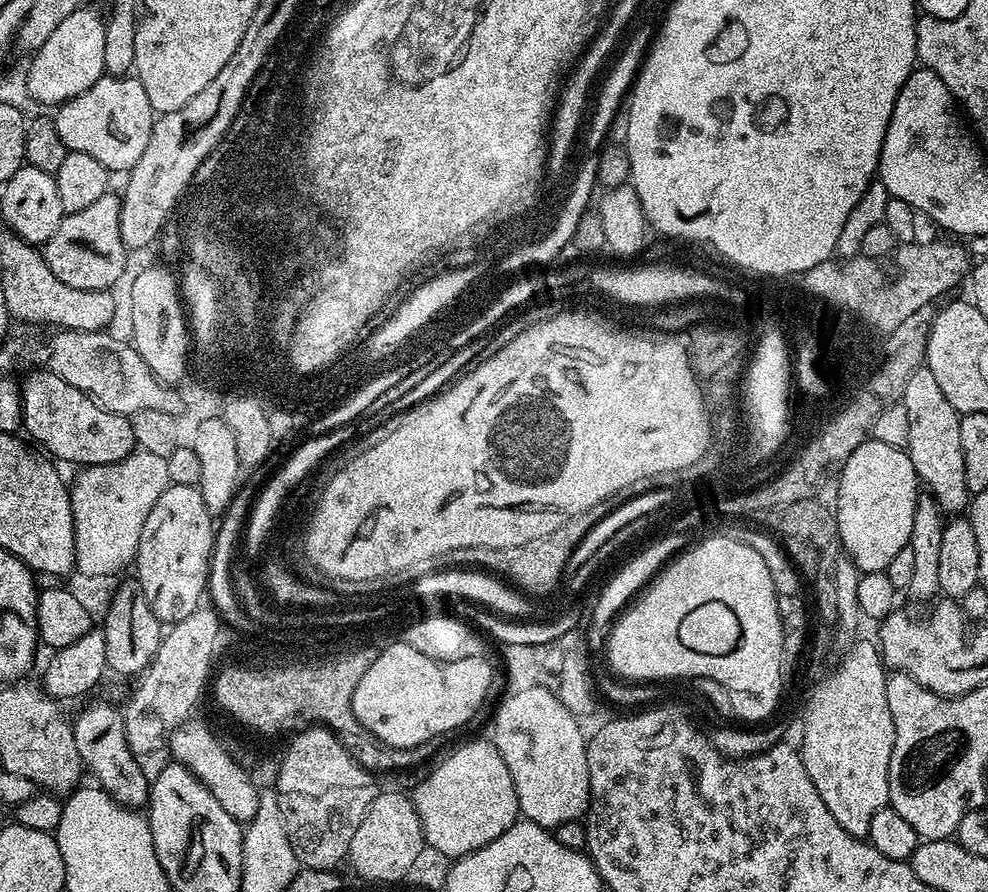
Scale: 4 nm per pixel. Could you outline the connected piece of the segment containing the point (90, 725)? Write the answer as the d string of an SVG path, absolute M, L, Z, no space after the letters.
M96 700L88 704L77 716L72 726L74 742L85 769L96 775L95 783L129 806L144 806L148 802L149 777L140 773L141 761L133 754L126 738L124 714L119 707Z

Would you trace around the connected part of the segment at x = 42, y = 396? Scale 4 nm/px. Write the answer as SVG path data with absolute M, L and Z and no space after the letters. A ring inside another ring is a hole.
M47 370L30 373L22 380L22 395L22 428L41 444L39 447L49 457L57 461L65 460L66 463L78 464L77 466L112 464L131 455L137 447L129 417L112 413L56 373Z

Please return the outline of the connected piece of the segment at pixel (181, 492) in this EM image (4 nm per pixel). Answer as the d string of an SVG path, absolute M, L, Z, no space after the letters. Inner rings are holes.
M170 483L142 526L134 559L135 579L152 612L165 625L194 614L209 587L209 564L214 537L214 516L206 510L196 484Z

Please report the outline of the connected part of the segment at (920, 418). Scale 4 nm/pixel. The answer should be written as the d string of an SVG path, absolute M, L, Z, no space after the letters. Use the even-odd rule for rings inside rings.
M922 366L910 374L904 387L902 403L906 406L906 419L910 422L910 442L907 454L916 471L916 479L926 487L927 495L936 499L944 514L960 514L969 507L970 493L966 486L966 469L962 462L962 441L958 435L961 413L946 402L946 394L938 387L934 374Z

